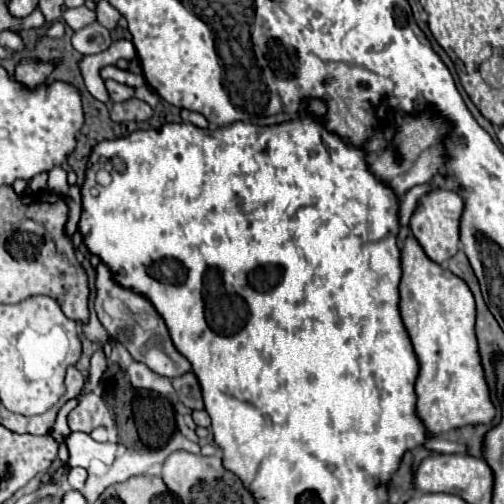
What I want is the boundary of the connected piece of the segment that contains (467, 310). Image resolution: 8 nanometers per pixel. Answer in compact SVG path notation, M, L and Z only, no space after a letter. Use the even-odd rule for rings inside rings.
M412 234L404 240L400 268L400 316L420 362L416 378L418 416L434 436L466 424L492 422L496 410L490 402L488 384L478 356L474 336L476 306L470 288L450 270L432 262Z

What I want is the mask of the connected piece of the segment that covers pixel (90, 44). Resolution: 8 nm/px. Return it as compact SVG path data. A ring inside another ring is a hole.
M98 22L86 26L84 30L74 32L71 37L71 43L80 54L96 54L106 50L112 43L110 31L104 26L100 26Z

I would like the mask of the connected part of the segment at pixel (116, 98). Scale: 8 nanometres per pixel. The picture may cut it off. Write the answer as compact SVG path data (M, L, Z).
M106 80L106 88L108 88L108 92L110 92L112 102L124 102L124 100L128 100L128 98L134 96L134 90L132 90L130 86L120 84L120 82L116 82L116 80Z

